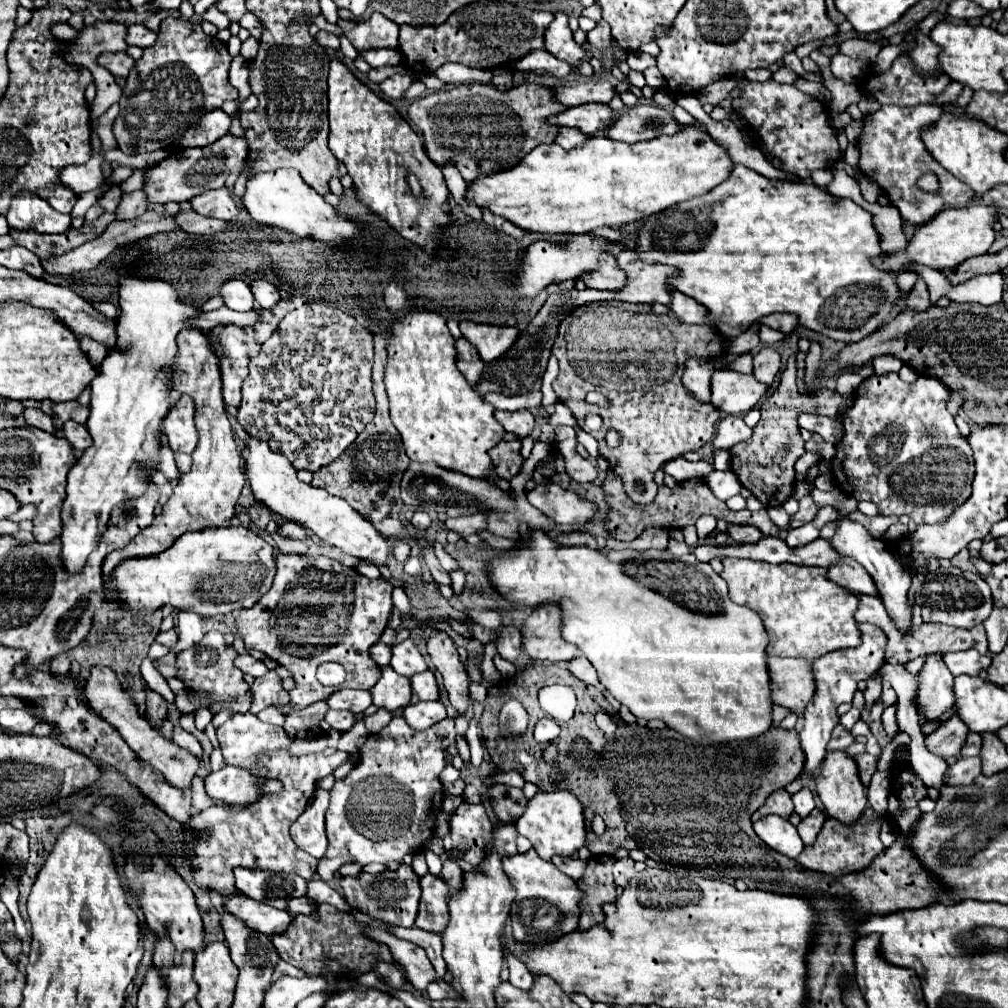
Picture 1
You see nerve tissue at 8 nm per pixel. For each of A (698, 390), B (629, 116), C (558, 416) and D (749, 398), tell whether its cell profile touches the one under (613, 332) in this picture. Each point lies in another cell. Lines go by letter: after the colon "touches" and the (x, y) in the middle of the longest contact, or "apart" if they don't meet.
A: touches (685, 387)
B: apart
C: touches (569, 410)
D: touches (716, 408)

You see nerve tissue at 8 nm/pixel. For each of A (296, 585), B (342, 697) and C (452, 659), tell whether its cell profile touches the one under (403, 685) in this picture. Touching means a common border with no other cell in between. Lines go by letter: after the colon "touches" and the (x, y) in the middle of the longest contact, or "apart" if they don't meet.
A: touches (378, 680)
B: touches (371, 698)
C: apart

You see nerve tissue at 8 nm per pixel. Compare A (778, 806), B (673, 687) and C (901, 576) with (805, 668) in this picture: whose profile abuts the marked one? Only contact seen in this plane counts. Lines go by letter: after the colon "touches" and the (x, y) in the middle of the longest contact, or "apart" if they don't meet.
A: apart
B: touches (769, 680)
C: apart

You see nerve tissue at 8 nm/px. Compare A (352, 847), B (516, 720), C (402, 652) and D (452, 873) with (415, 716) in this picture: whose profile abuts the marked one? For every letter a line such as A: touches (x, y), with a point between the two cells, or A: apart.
A: touches (420, 730)
B: apart
C: apart
D: apart

